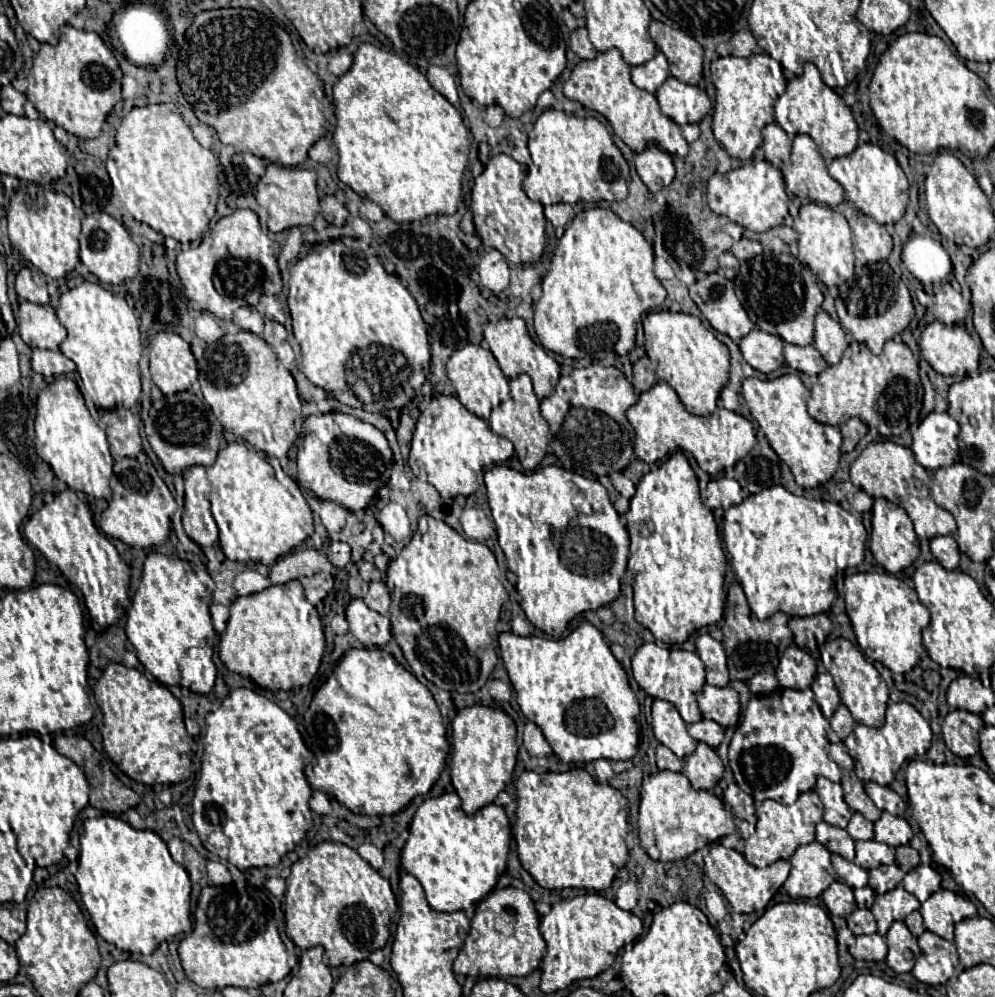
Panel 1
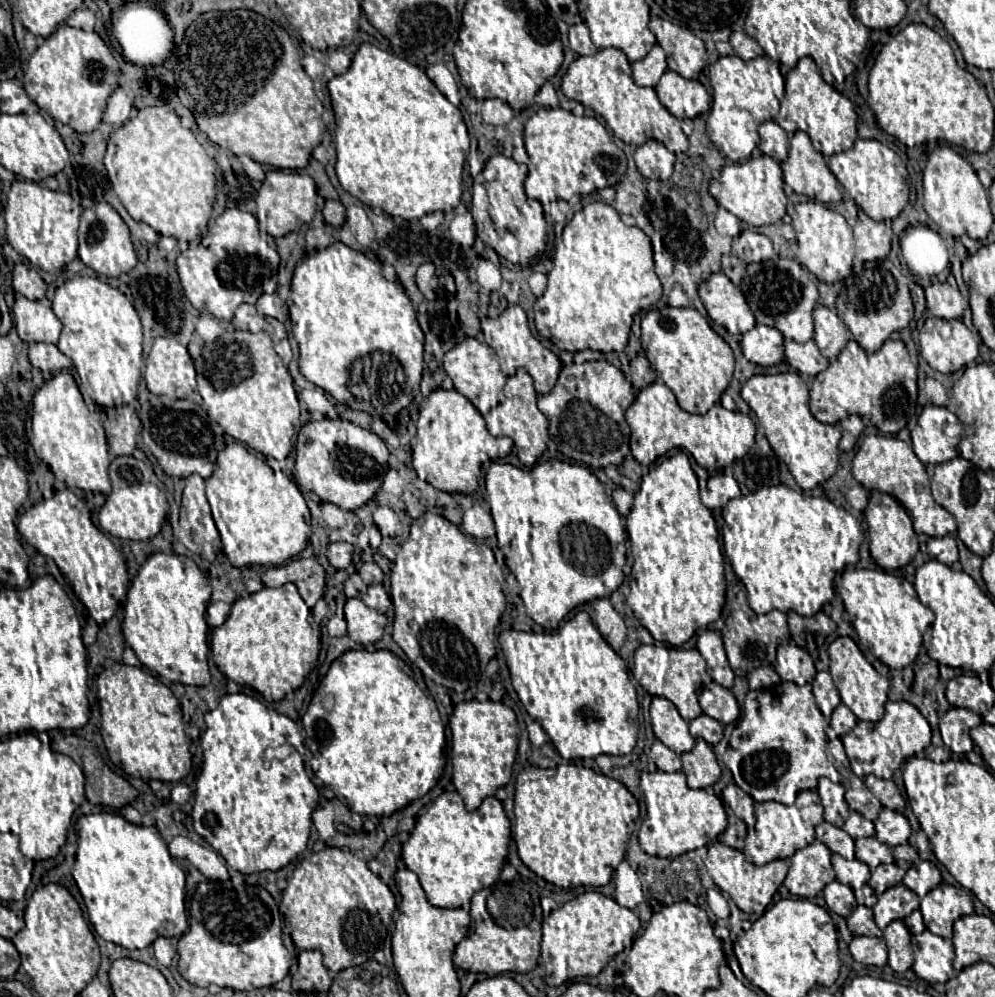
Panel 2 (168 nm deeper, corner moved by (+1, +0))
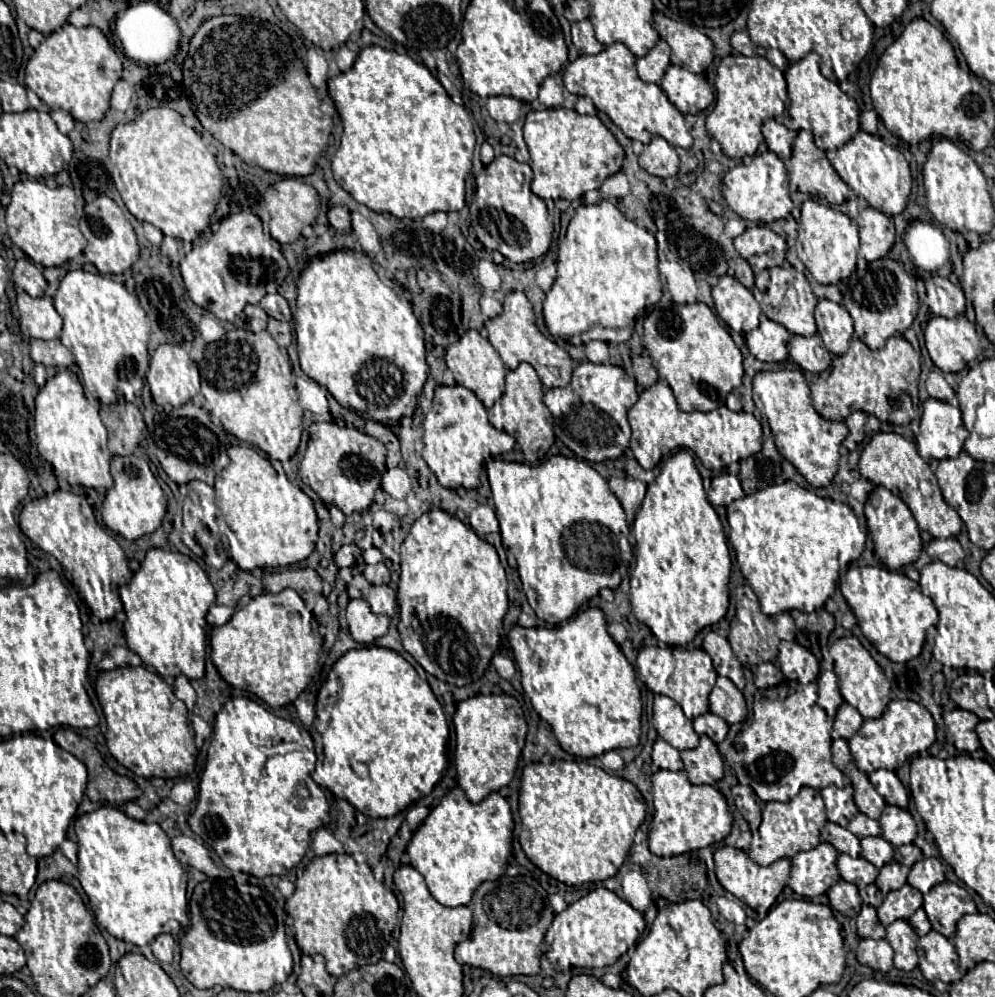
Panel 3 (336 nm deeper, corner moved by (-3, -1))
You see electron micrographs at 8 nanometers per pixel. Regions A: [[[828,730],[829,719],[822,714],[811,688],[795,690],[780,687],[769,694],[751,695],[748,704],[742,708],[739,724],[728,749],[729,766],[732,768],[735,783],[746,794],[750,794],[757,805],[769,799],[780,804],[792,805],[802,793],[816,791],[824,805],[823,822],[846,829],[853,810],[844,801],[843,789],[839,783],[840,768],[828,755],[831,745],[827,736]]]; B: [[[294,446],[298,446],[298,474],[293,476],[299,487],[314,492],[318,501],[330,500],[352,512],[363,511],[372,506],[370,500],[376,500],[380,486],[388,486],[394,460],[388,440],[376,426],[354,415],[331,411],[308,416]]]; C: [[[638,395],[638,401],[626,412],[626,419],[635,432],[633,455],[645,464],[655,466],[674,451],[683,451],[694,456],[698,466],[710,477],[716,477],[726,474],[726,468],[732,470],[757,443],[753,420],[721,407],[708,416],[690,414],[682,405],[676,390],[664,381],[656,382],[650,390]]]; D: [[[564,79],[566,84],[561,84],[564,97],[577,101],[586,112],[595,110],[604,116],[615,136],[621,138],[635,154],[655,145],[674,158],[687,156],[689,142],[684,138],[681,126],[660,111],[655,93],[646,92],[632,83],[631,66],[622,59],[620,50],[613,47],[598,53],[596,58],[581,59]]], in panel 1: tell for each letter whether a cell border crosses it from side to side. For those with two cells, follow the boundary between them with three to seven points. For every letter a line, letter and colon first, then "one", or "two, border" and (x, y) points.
A: two, border (838, 783), (820, 776), (815, 781), (813, 789)
B: one
C: one
D: one

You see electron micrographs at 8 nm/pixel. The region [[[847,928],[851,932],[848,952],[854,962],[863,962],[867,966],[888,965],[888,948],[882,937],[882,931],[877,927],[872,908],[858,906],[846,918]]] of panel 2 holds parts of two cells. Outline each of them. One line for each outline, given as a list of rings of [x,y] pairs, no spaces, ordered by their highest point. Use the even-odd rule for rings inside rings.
[[[858,906],[846,921],[847,928],[854,936],[882,937],[882,931],[877,927],[872,908]]]
[[[854,936],[850,938],[848,952],[854,962],[863,962],[867,966],[884,966],[888,965],[888,948],[883,937]]]

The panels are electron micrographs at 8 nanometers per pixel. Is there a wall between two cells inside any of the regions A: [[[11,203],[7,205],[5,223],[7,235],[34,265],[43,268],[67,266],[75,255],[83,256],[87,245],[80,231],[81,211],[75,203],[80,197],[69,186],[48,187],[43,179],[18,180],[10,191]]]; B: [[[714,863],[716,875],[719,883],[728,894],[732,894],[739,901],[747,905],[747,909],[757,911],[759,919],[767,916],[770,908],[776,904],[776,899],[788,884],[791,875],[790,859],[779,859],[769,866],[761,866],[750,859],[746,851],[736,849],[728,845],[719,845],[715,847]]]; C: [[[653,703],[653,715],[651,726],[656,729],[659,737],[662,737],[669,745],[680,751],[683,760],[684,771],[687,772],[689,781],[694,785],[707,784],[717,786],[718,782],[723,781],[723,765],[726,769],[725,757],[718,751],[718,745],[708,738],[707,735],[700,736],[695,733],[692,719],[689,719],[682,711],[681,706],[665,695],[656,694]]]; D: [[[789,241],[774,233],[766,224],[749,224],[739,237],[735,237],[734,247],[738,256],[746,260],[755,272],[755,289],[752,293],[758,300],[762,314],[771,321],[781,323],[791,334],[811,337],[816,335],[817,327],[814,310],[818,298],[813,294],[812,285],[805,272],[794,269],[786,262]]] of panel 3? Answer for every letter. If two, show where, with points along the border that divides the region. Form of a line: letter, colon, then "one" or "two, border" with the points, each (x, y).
A: one
B: one
C: two, border (700, 736), (699, 742), (694, 748), (684, 749), (680, 752)
D: two, border (786, 263), (770, 267), (755, 271)

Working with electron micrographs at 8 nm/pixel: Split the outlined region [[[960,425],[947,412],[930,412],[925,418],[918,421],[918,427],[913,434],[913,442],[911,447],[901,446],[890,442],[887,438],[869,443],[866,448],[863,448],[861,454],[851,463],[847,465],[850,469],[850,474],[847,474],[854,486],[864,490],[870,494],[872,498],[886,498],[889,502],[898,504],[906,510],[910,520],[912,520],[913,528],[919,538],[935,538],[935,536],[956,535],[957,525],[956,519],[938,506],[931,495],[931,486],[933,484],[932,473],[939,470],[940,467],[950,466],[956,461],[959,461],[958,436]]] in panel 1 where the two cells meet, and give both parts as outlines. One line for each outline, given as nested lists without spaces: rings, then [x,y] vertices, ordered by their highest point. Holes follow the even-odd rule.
[[[930,412],[918,421],[913,434],[912,453],[929,474],[959,461],[960,425],[947,412]]]
[[[887,438],[872,441],[851,464],[847,465],[847,468],[850,469],[847,477],[854,486],[864,490],[874,499],[886,498],[889,502],[902,506],[912,520],[919,538],[932,539],[935,536],[957,534],[956,519],[934,502],[931,495],[932,474],[916,462],[911,447],[895,444]]]

